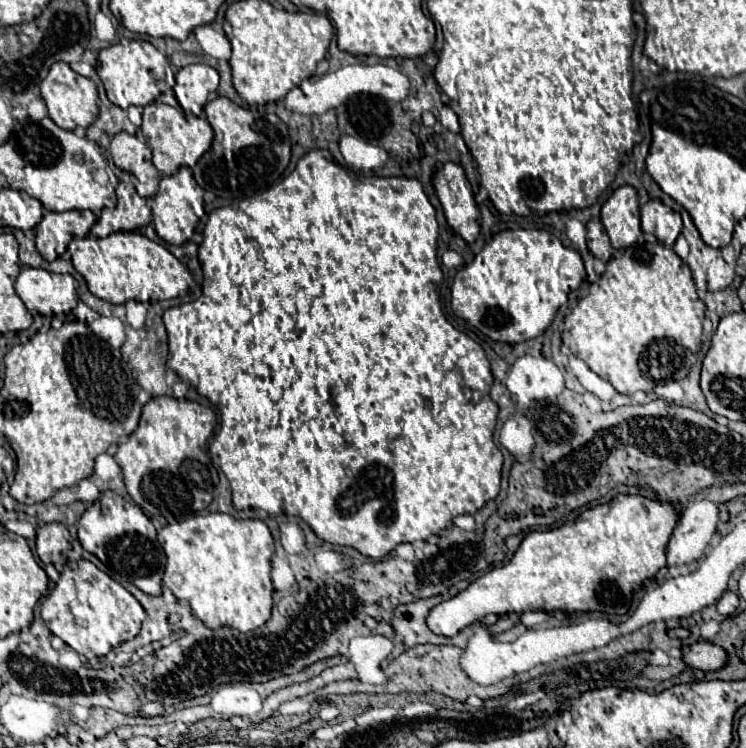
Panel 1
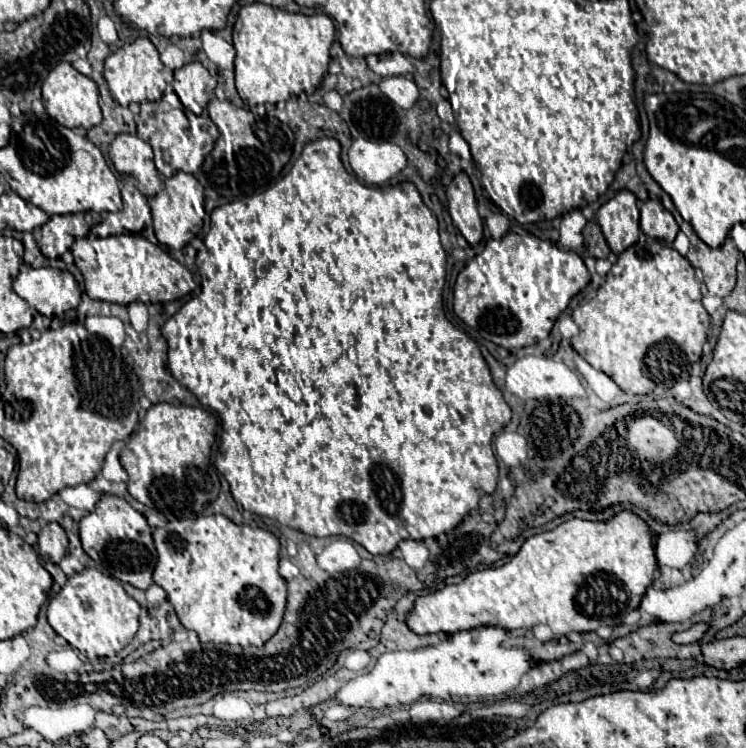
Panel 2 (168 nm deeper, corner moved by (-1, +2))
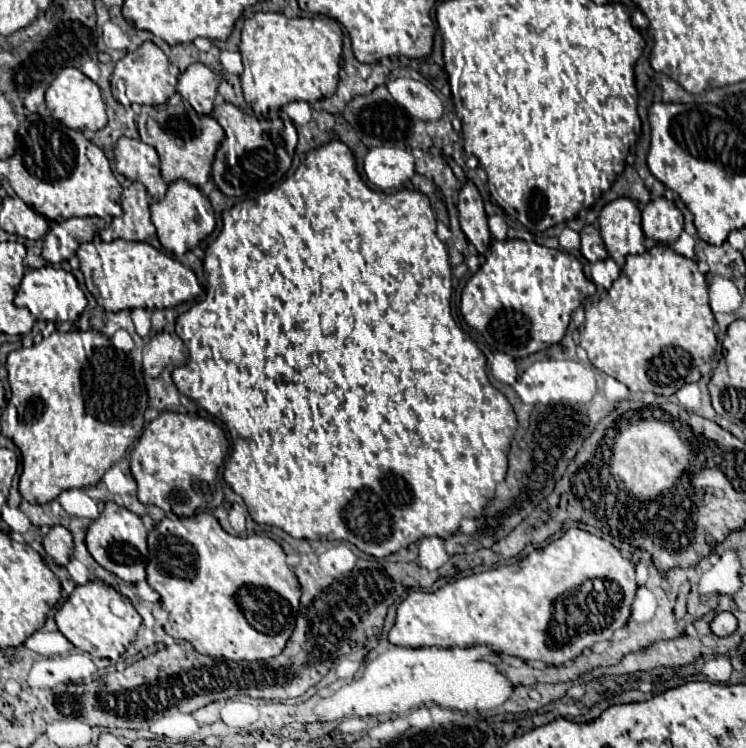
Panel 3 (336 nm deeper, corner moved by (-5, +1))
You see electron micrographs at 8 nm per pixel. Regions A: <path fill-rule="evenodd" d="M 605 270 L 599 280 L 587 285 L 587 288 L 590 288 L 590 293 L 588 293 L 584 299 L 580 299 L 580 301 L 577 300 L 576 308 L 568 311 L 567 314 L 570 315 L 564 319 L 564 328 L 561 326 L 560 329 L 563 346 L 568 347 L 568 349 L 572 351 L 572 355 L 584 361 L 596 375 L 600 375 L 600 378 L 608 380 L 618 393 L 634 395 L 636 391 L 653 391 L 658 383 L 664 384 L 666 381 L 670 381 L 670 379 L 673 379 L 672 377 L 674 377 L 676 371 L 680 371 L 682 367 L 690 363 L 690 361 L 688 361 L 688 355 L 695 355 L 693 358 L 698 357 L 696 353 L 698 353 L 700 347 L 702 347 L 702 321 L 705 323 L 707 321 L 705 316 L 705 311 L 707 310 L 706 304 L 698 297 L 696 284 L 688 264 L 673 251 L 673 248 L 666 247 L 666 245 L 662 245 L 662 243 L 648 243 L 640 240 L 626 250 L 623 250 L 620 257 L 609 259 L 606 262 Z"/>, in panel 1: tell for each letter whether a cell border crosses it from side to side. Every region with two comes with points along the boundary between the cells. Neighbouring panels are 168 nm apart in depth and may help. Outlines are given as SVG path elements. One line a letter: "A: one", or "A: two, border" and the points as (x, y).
A: one

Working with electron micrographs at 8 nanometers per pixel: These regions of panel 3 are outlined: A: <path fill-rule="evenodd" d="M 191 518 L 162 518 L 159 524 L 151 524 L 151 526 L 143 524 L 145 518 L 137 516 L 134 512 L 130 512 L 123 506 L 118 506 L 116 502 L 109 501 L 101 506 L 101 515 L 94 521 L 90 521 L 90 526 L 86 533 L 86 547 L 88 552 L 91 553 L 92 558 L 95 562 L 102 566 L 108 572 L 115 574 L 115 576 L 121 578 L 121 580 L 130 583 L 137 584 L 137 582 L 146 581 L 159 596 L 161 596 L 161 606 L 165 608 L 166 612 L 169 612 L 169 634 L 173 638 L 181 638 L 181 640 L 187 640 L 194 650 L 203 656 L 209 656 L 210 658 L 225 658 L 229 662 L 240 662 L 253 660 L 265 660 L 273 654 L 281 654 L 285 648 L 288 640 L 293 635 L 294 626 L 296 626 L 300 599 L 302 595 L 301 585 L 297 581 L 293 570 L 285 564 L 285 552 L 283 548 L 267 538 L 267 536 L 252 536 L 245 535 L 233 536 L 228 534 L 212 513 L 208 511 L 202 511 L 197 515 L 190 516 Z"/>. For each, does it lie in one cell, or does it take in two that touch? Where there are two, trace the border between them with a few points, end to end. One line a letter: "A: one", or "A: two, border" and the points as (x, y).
A: two, border (149, 526), (146, 538), (146, 580)

